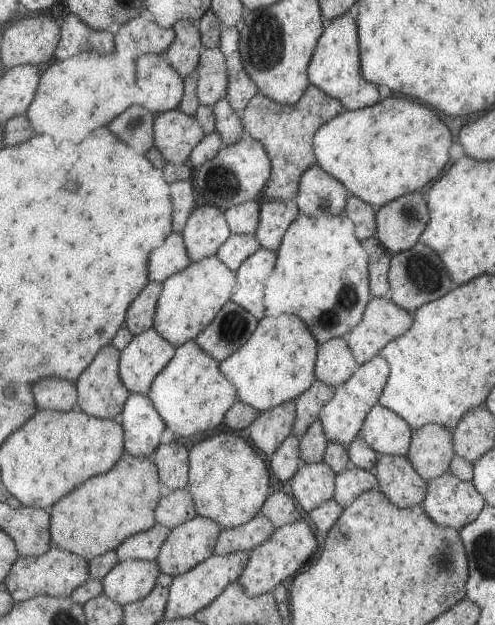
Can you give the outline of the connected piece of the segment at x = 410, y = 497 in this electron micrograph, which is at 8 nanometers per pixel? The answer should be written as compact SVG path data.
M380 454L376 461L379 491L398 508L421 505L426 482L414 471L406 456Z

